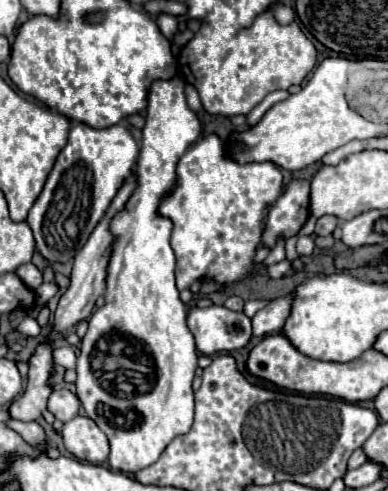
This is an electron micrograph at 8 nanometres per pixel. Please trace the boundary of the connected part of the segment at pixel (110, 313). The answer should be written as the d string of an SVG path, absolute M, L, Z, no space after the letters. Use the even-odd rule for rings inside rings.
M174 75L170 79L156 79L150 87L148 115L142 129L142 149L138 159L138 189L130 197L126 211L118 213L110 221L110 229L116 239L106 279L106 305L92 313L76 365L76 395L82 401L86 415L106 433L110 441L110 467L122 473L134 473L152 465L174 437L190 431L194 419L192 379L198 367L198 353L194 337L186 325L186 307L180 301L174 281L176 259L170 245L172 223L156 213L160 197L174 185L178 159L200 137L200 121L186 103L184 85L184 79ZM100 405L106 405L124 415L126 423L114 427L108 417L100 413Z

